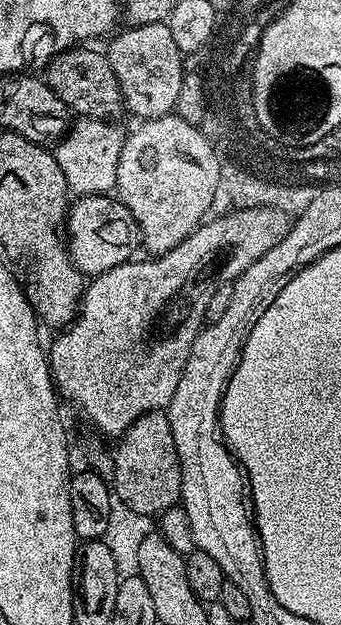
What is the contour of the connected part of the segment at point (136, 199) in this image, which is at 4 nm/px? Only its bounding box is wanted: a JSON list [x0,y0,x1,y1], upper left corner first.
[115,112,221,255]

